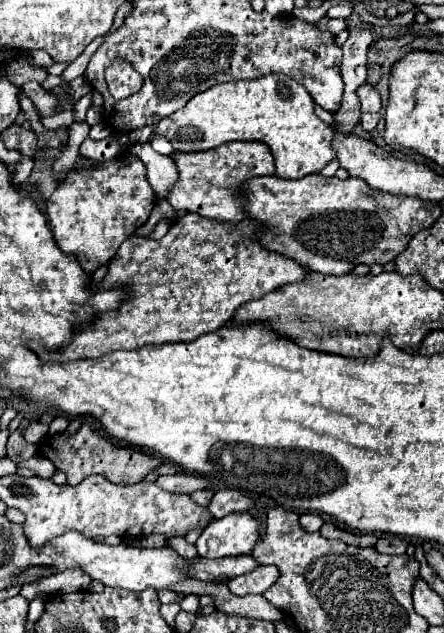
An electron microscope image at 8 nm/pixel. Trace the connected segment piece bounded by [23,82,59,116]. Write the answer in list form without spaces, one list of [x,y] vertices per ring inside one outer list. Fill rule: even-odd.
[[[25,82],[25,84],[23,84],[23,92],[33,100],[33,104],[35,104],[37,110],[41,112],[41,116],[51,116],[51,114],[59,112],[59,108],[57,108],[57,98],[55,98],[53,94],[45,92],[39,82]]]

